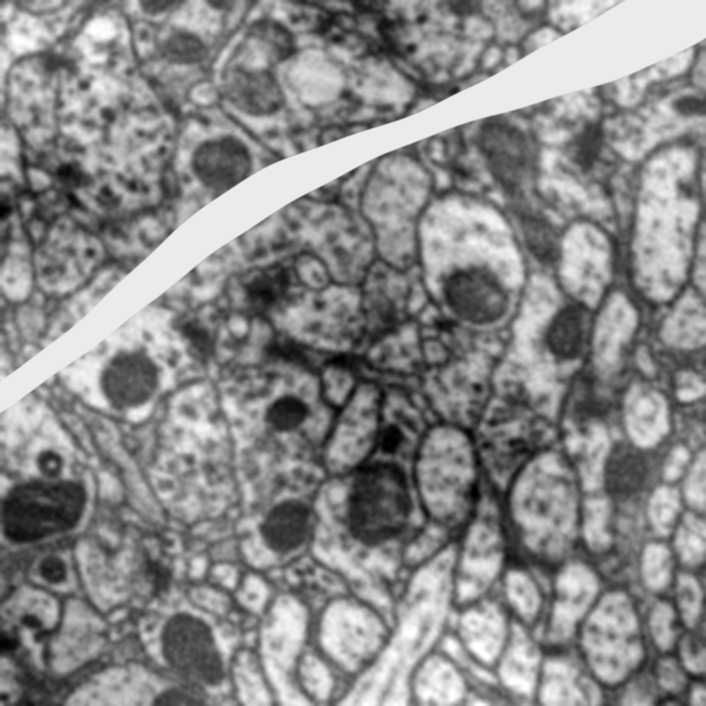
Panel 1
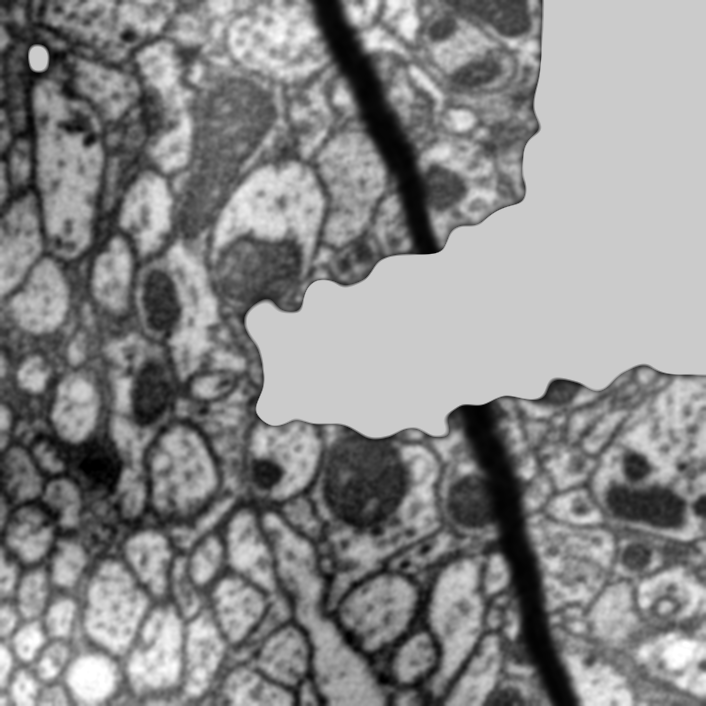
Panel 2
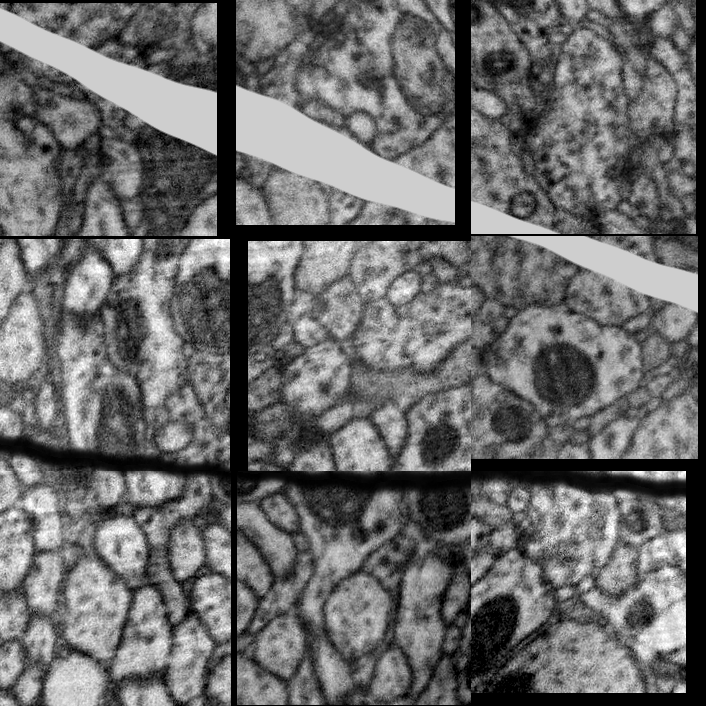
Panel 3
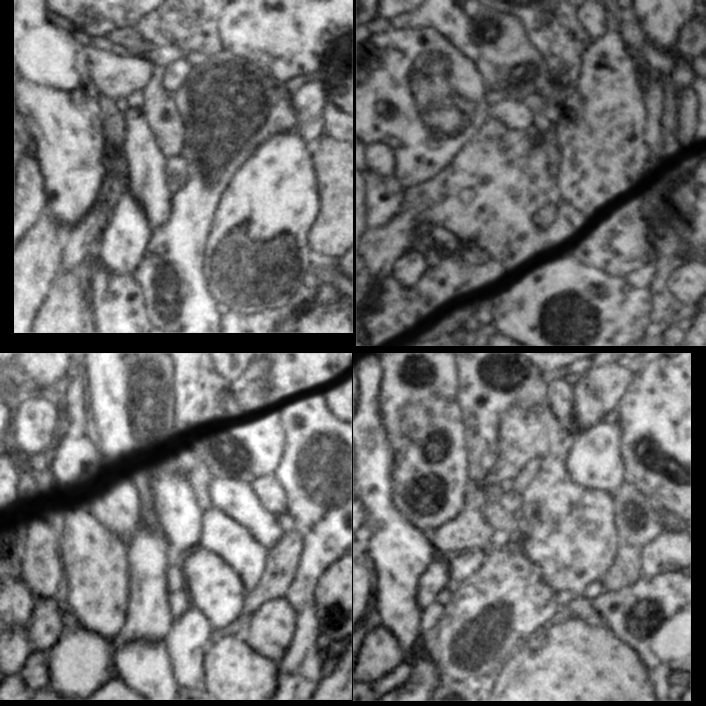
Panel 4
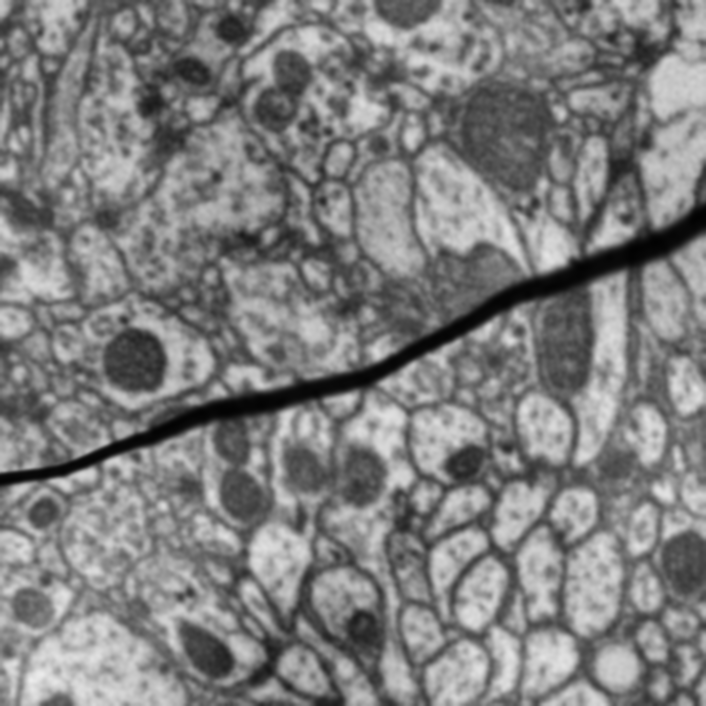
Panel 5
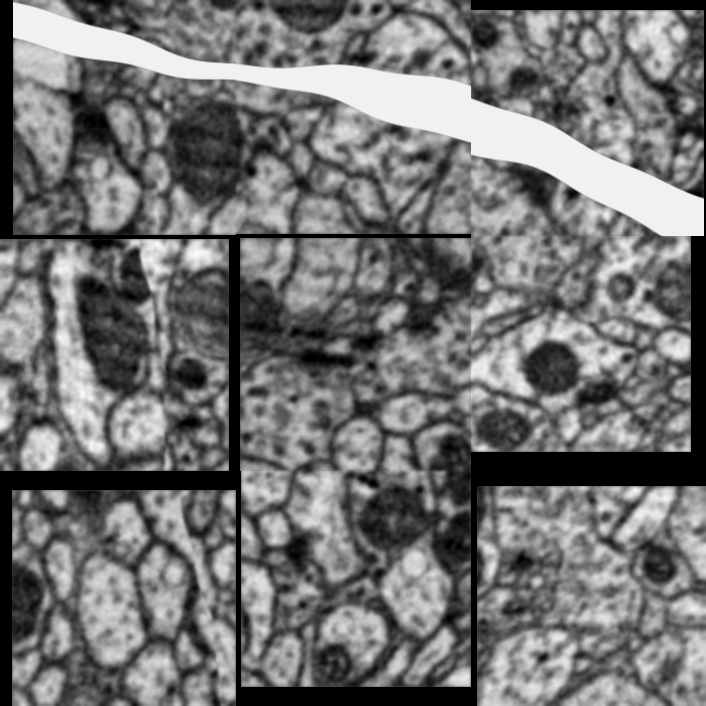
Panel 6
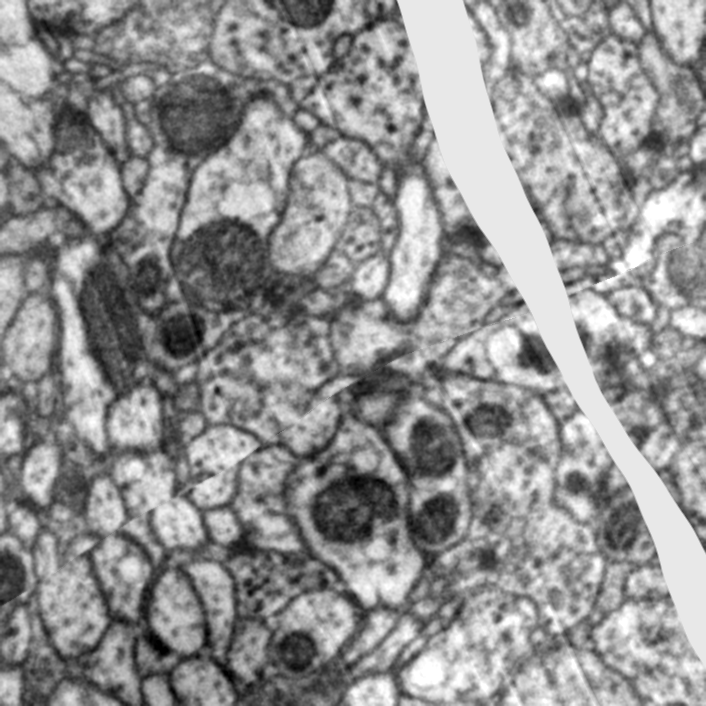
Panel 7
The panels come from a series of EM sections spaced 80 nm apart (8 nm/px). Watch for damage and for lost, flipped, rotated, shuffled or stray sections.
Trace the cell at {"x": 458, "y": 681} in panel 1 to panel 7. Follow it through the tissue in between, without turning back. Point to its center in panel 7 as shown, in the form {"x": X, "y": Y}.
{"x": 248, "y": 650}

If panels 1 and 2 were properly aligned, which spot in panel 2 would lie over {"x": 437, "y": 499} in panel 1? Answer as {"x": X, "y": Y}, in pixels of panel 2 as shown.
{"x": 296, "y": 479}

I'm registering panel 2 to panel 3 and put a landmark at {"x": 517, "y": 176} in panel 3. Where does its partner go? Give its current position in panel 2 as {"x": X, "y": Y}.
{"x": 497, "y": 187}

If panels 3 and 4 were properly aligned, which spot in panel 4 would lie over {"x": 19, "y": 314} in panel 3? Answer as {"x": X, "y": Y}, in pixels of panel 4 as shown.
{"x": 60, "y": 287}

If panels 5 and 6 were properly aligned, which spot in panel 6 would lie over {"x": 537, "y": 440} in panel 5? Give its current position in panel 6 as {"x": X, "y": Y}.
{"x": 150, "y": 450}

